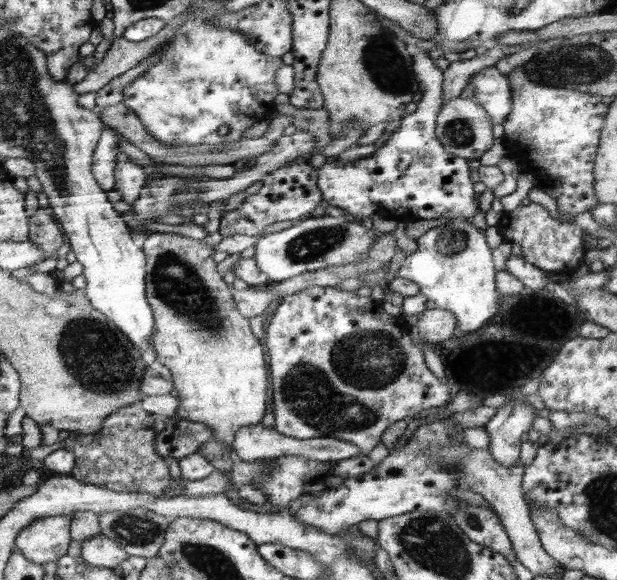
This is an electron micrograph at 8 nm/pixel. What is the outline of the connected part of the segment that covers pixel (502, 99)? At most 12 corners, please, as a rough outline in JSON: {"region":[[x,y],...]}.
{"region":[[497,67],[467,83],[479,105],[503,125],[513,107],[510,80]]}

